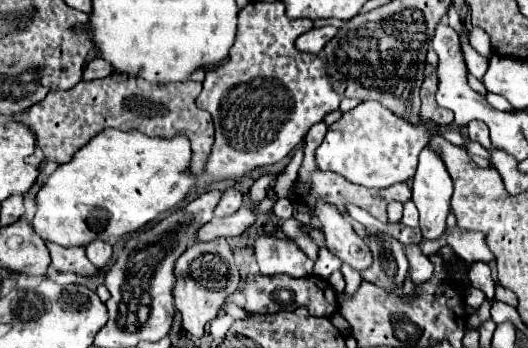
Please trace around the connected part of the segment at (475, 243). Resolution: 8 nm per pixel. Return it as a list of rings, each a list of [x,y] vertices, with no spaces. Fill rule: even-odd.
[[[458,225],[446,227],[444,235],[440,239],[436,239],[436,241],[428,241],[428,239],[420,241],[420,249],[426,255],[432,255],[432,253],[440,251],[442,247],[450,247],[468,265],[472,265],[476,261],[488,263],[488,261],[494,259],[492,251],[486,245],[486,239],[484,239],[482,231],[464,231]]]

